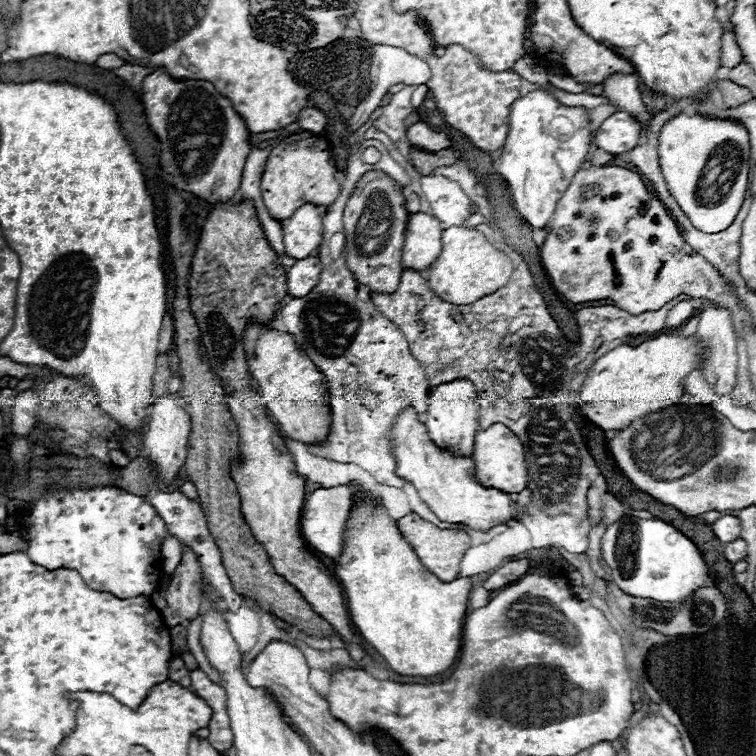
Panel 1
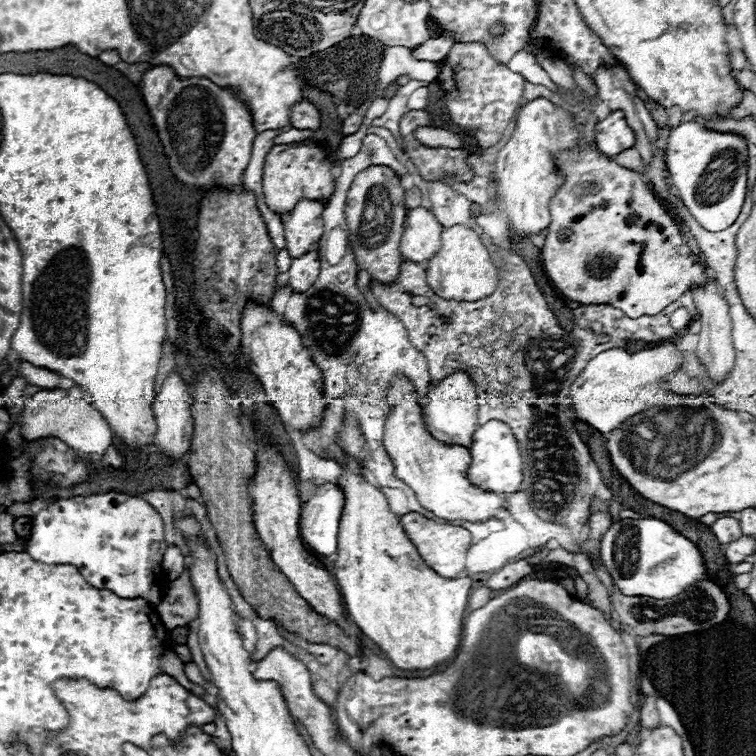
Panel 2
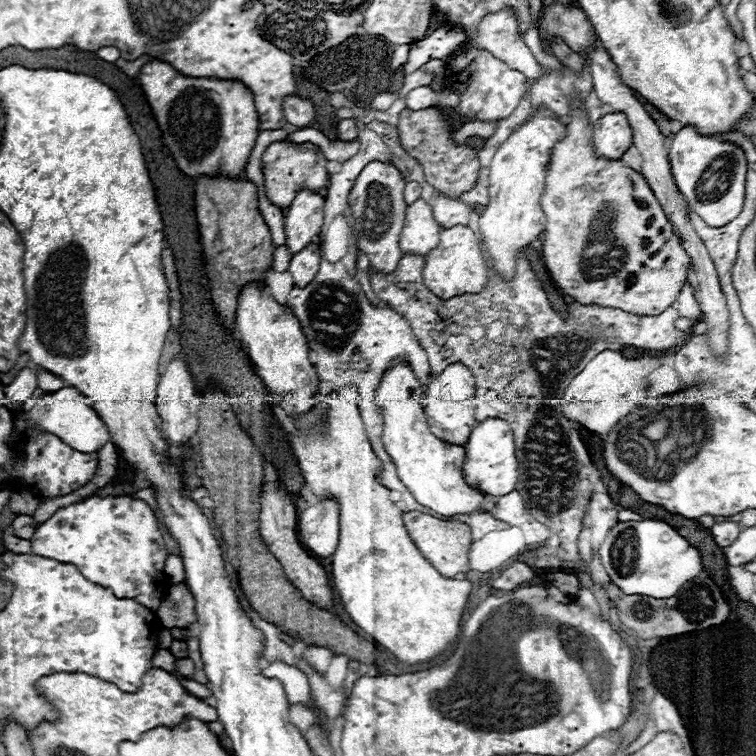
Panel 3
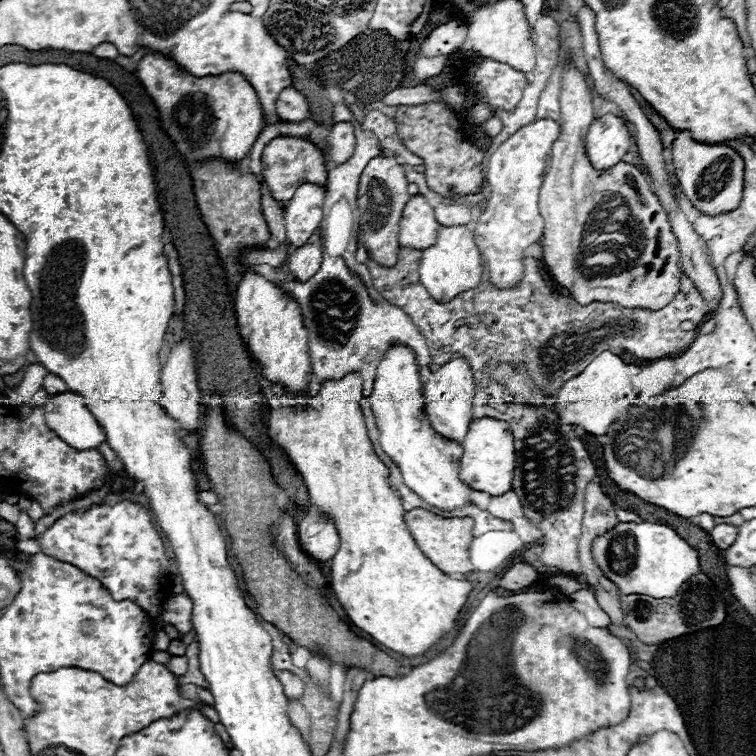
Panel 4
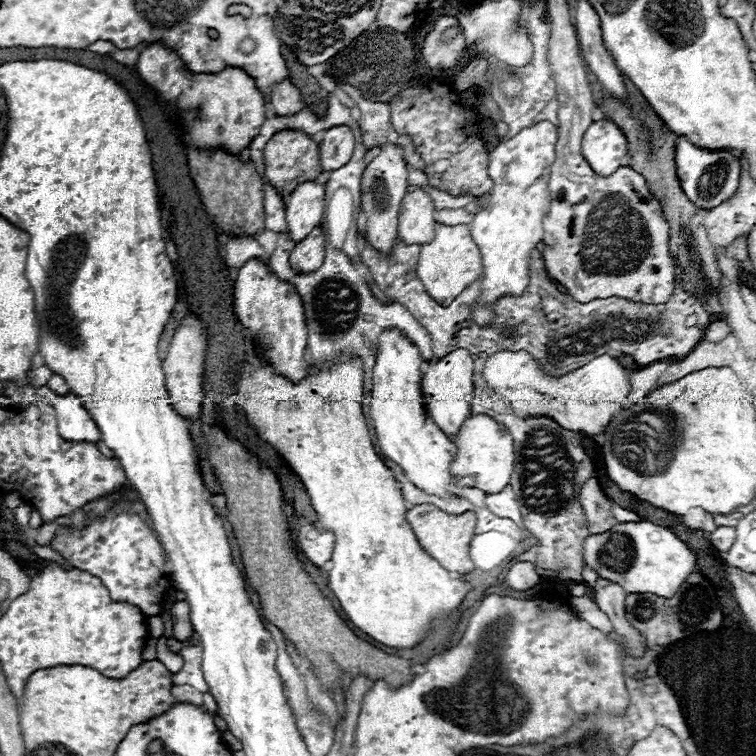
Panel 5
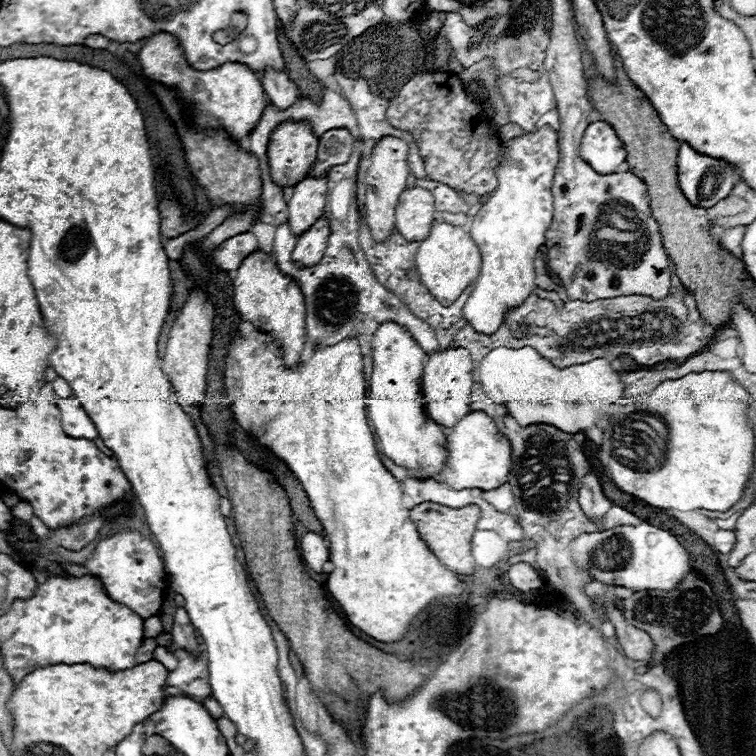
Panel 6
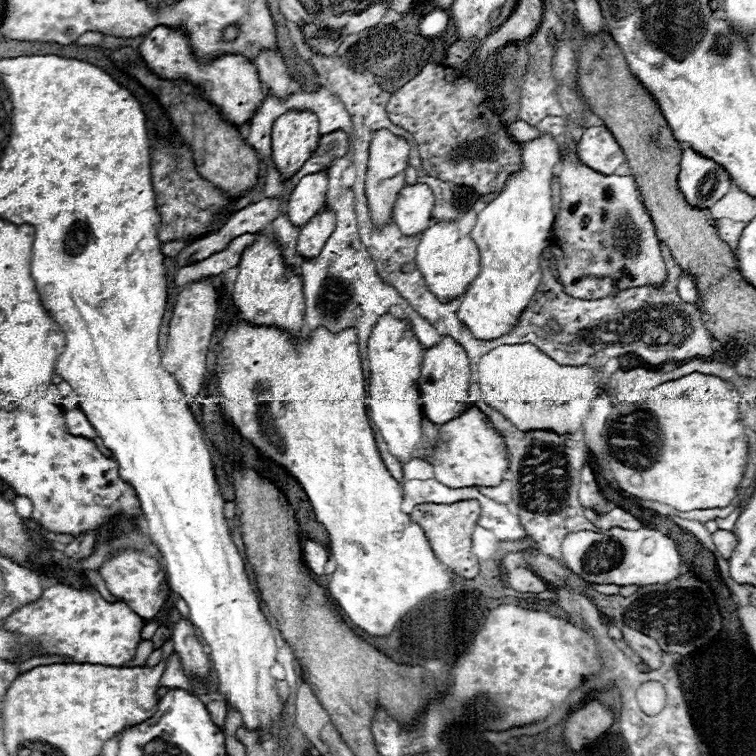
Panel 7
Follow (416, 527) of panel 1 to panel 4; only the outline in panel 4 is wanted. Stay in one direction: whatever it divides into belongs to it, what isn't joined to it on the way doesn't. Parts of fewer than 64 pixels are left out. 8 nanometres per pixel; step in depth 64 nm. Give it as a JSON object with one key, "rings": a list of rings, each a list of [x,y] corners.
{"rings":[[[414,508],[414,510],[406,512],[404,520],[406,520],[406,526],[408,526],[412,538],[416,540],[418,548],[444,574],[448,574],[448,576],[452,576],[452,574],[468,574],[468,572],[474,570],[472,564],[470,564],[470,554],[468,554],[470,542],[474,538],[472,536],[472,526],[474,526],[472,518],[442,518],[442,516],[436,516],[432,512],[428,512],[428,510]]]}

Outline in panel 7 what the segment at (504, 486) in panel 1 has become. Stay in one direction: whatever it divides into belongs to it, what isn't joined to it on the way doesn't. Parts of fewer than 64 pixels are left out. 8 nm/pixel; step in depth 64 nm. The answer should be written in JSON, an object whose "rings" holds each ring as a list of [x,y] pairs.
{"rings":[[[468,408],[458,420],[440,426],[438,452],[432,462],[434,476],[448,488],[468,486],[498,486],[508,472],[508,448],[504,436],[490,424],[488,416],[478,408]]]}

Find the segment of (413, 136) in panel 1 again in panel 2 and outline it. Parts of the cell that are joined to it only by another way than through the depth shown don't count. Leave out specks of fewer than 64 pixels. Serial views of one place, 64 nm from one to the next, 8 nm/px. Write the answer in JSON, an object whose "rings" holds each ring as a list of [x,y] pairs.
{"rings":[[[418,128],[414,132],[416,140],[424,146],[430,146],[430,148],[458,148],[462,144],[462,134],[452,134],[448,130],[442,130],[442,128]]]}

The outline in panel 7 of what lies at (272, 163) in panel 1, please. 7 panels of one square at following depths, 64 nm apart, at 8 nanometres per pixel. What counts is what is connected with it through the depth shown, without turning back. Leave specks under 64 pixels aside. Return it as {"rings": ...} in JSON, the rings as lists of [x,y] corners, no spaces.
{"rings":[[[286,112],[272,128],[272,160],[282,180],[290,180],[318,148],[318,118],[312,112]]]}

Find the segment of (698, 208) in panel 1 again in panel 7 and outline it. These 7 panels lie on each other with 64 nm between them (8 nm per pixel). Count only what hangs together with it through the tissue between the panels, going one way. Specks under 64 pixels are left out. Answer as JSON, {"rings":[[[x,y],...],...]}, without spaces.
{"rings":[[[692,148],[682,150],[678,188],[694,208],[712,208],[732,186],[730,174],[714,160],[700,156]]]}

